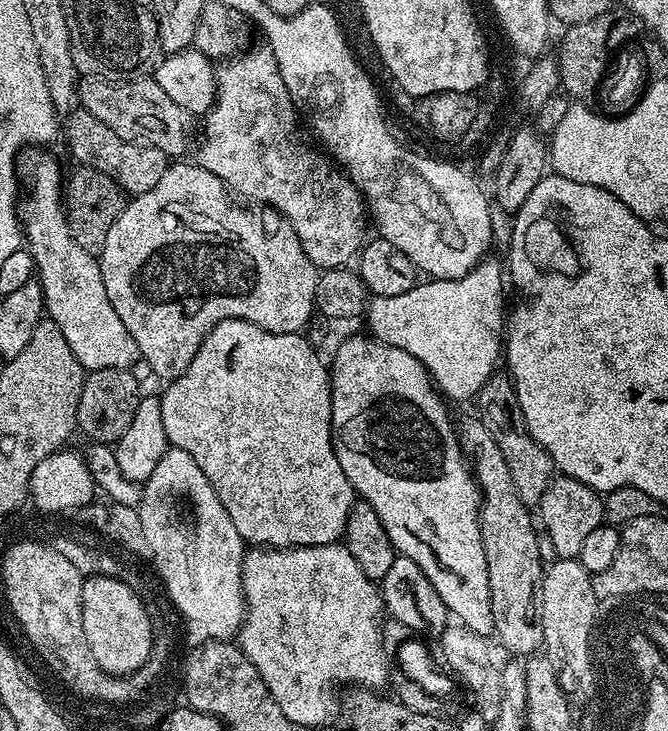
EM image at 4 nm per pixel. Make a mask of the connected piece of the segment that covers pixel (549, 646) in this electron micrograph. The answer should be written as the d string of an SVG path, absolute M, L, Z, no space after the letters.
M557 559L549 563L543 578L543 636L546 659L554 666L562 690L580 688L580 684L592 682L586 642L588 630L592 623L594 605L598 603L592 584L592 576L580 562Z

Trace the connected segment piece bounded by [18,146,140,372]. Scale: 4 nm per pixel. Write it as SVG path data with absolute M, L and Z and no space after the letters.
M32 146L21 151L18 157L18 175L26 185L26 195L18 204L20 223L24 230L26 250L36 264L34 276L42 286L47 319L52 320L58 326L58 330L62 330L66 342L70 342L70 350L74 350L74 358L78 358L80 365L88 372L110 370L111 368L131 369L132 363L140 360L138 342L134 342L134 338L130 338L130 330L126 330L126 326L122 326L122 318L118 318L118 314L114 314L114 306L110 306L110 298L106 298L106 286L98 275L99 259L86 254L86 250L82 250L82 246L78 246L78 242L74 242L74 238L70 234L66 204L62 199L59 162L48 153L48 150Z

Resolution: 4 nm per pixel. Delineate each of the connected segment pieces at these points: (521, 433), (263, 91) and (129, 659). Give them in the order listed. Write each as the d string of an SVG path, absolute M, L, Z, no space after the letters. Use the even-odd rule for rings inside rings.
M493 374L486 386L482 386L479 404L479 415L490 430L494 442L498 442L498 450L502 450L506 466L510 466L510 478L514 478L514 486L522 502L529 506L539 505L542 494L546 494L548 484L554 478L554 465L548 451L528 432L522 406L518 406L518 394L511 379L504 374Z
M252 46L243 54L221 64L224 65L219 65L216 77L216 100L203 117L204 141L194 156L195 163L210 170L210 174L217 176L241 201L281 212L290 226L294 226L294 234L298 234L298 242L302 242L306 258L310 258L317 269L351 265L366 243L364 231L368 224L370 228L364 197L315 143L308 144L296 104L290 98L290 90L286 90L286 82L282 82L282 74L278 74L278 62L274 54L267 46Z
M89 576L82 586L82 630L94 662L110 676L131 677L152 653L150 618L140 594L116 576Z

